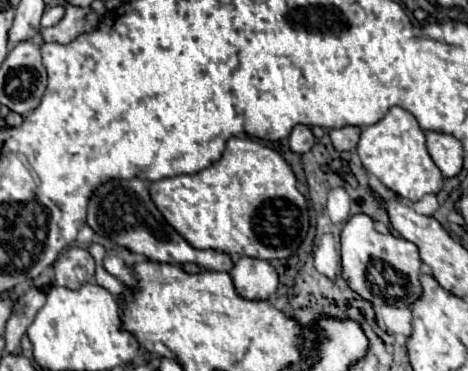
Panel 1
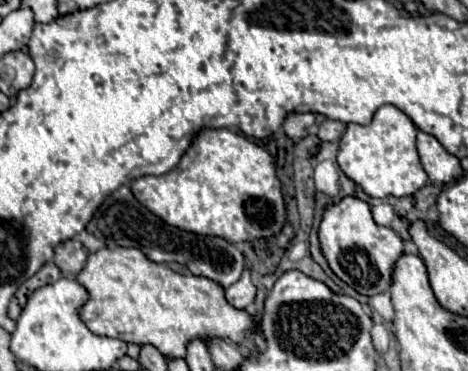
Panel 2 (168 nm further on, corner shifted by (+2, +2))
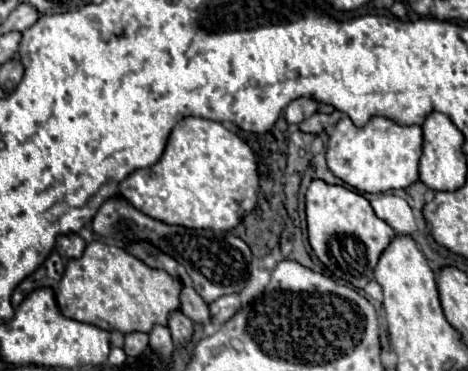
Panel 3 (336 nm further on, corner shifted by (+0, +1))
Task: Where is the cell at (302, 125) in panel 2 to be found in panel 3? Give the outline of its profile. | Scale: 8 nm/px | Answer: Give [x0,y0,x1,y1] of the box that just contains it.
[284,98,318,124]

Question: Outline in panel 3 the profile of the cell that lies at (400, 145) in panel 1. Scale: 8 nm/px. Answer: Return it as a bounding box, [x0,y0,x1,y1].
[326,116,422,192]

